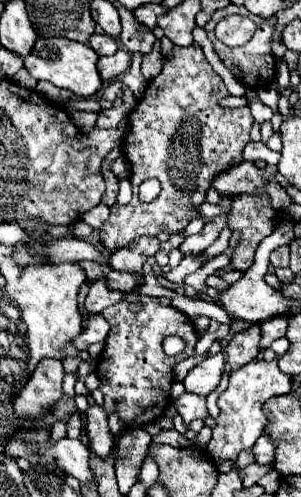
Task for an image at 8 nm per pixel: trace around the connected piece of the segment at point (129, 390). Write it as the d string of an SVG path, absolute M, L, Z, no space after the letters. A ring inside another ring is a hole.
M141 296L139 302L143 302L141 312L131 312L131 302L119 302L101 312L111 324L111 332L97 360L97 376L101 382L99 390L105 398L103 410L107 416L115 412L129 430L137 430L143 424L159 420L163 416L167 404L171 404L169 390L173 384L173 368L181 360L195 354L195 344L199 340L193 320L177 308L163 306L157 298L151 296ZM167 336L181 336L187 344L185 352L175 358L169 358L161 346Z

